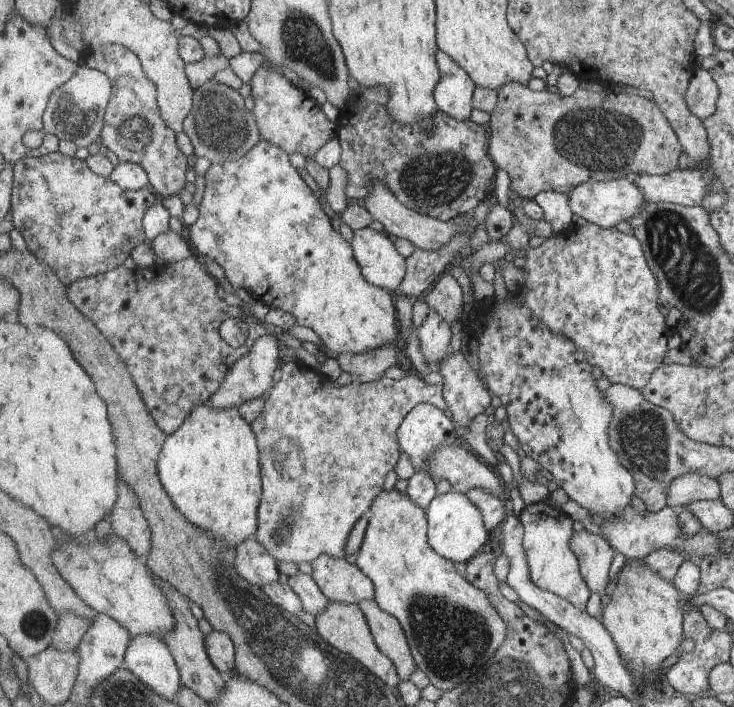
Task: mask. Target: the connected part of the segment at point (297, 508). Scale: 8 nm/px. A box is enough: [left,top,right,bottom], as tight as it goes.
[253,360,452,564]

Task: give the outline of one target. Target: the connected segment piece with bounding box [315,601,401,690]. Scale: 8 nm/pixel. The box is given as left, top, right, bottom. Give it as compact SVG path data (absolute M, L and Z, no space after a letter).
M330 601L329 606L321 615L315 618L316 631L323 637L325 642L338 648L341 652L350 654L359 663L365 665L373 674L376 674L389 688L397 690L400 683L398 669L390 656L387 656L379 648L366 614L358 604Z

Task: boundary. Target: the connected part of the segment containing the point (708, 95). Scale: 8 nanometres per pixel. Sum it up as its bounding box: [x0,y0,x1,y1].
[686,68,718,119]

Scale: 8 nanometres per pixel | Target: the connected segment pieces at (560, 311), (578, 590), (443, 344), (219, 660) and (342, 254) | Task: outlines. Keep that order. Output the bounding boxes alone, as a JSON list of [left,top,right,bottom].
[[501,215,669,391],[519,501,592,611],[417,309,451,369],[206,630,236,675],[186,138,401,357]]

